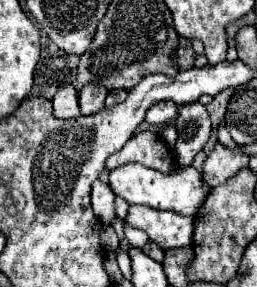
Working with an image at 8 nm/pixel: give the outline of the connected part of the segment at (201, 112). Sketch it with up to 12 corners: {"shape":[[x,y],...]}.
{"shape":[[201,102],[177,110],[177,162],[191,166],[211,120]]}

